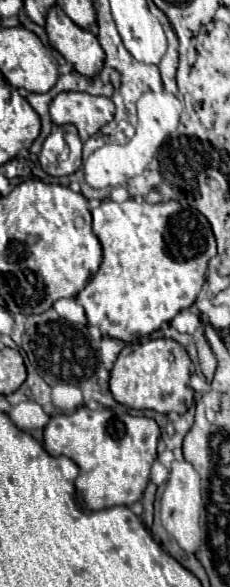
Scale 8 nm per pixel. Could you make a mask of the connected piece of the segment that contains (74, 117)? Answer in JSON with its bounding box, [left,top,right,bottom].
[49,92,115,140]

